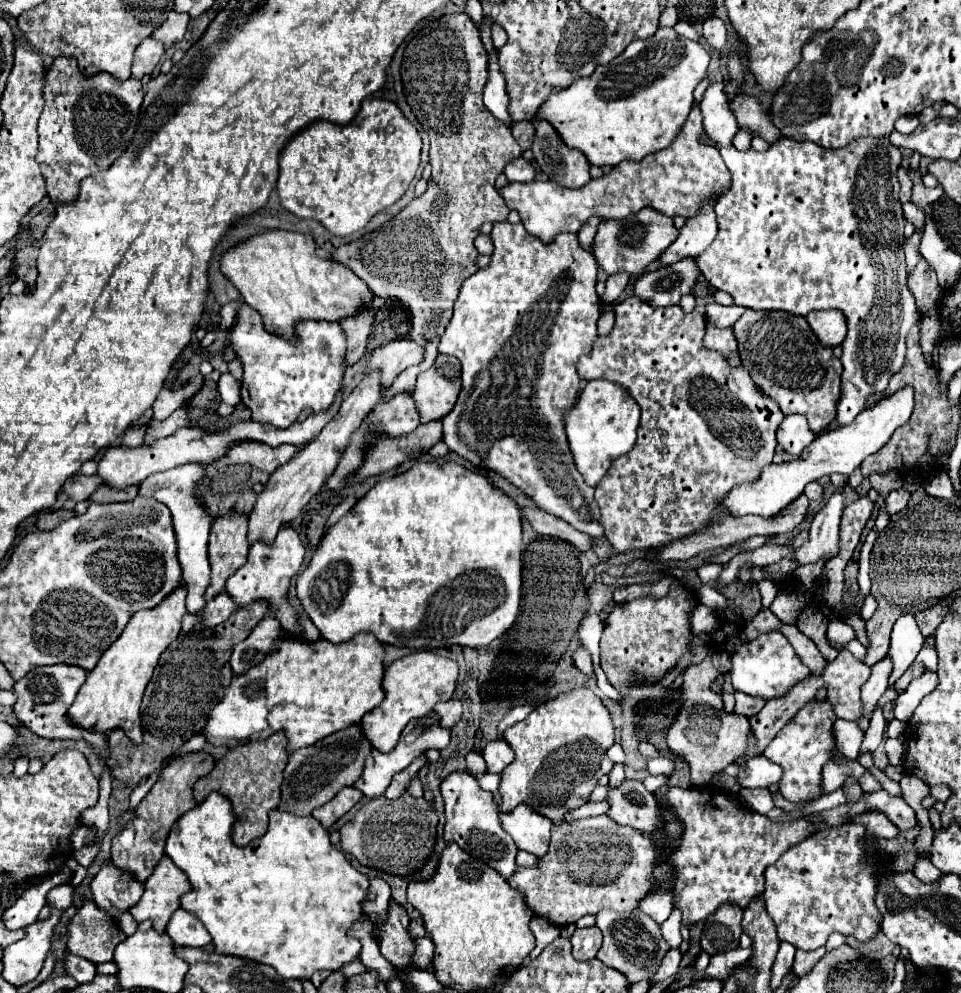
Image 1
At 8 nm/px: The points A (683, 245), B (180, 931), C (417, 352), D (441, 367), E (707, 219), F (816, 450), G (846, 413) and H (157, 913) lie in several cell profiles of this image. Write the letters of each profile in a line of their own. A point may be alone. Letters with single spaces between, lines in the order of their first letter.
A E
B
C
D
F
G
H

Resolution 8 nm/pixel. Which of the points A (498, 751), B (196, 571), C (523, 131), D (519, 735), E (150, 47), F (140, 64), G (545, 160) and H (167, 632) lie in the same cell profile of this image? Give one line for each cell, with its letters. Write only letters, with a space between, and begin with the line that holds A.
A
B
C
D
E F
G
H

